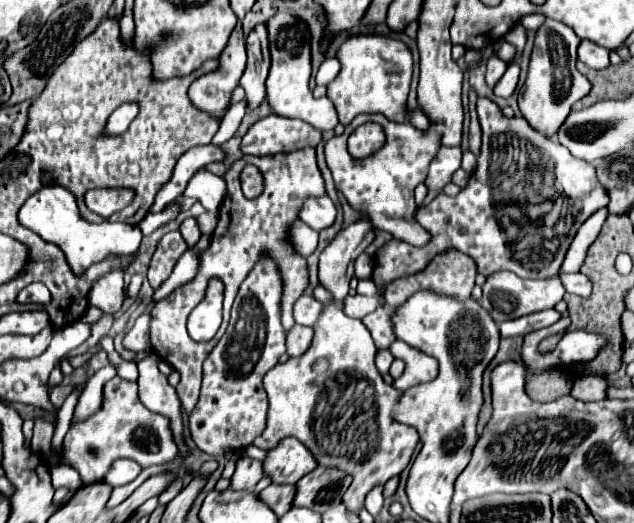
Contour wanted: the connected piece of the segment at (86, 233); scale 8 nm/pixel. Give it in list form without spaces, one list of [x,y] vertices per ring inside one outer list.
[[[45,187],[43,191],[31,195],[19,211],[19,223],[23,223],[23,227],[41,235],[45,241],[55,243],[61,249],[67,249],[67,261],[75,275],[83,274],[87,267],[103,259],[135,253],[143,237],[138,225],[120,222],[101,223],[101,225],[87,223],[79,215],[75,197],[63,187]]]

